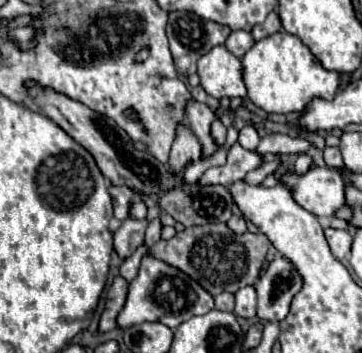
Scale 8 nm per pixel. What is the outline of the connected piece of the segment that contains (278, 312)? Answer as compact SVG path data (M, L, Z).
M276 258L254 284L258 292L258 318L264 322L280 322L290 310L294 294L302 288L302 278L288 258Z

